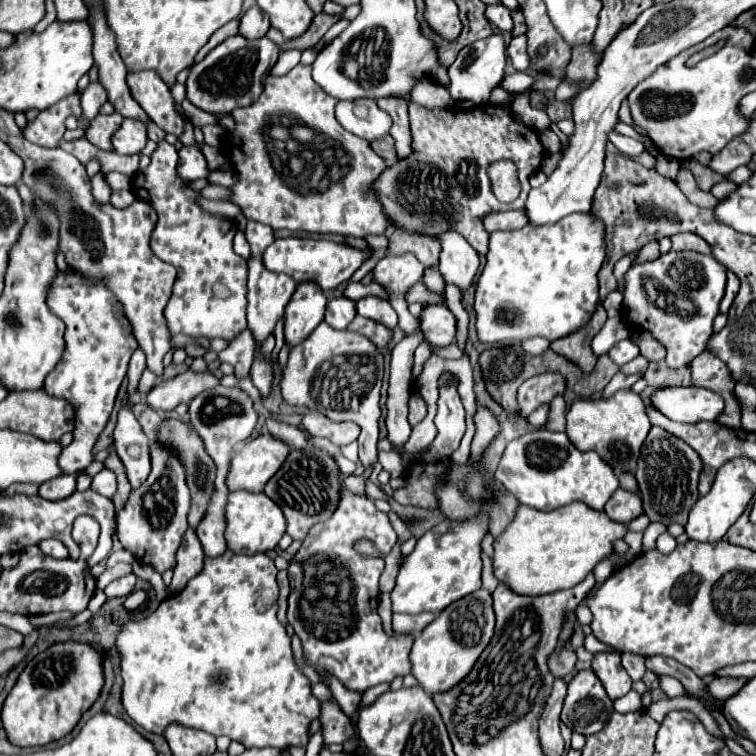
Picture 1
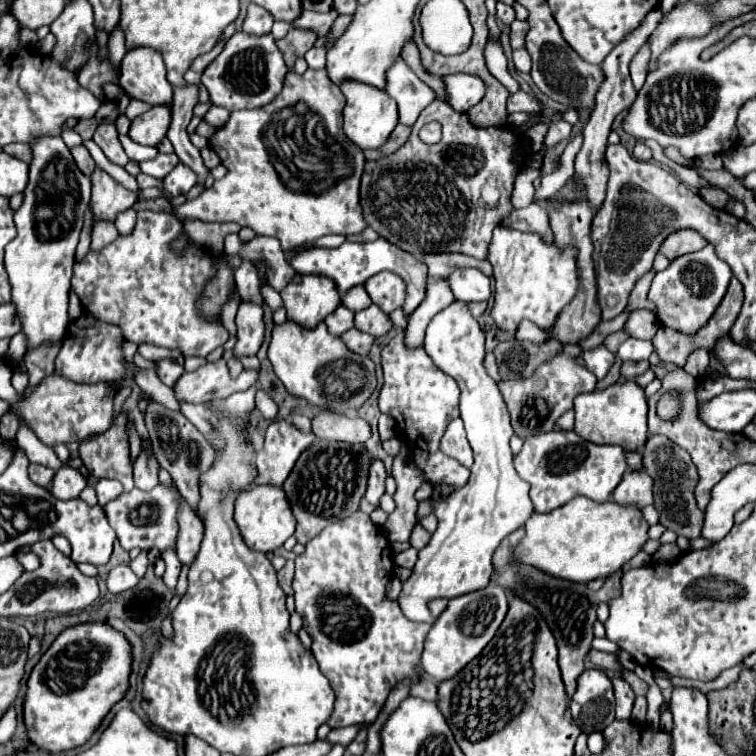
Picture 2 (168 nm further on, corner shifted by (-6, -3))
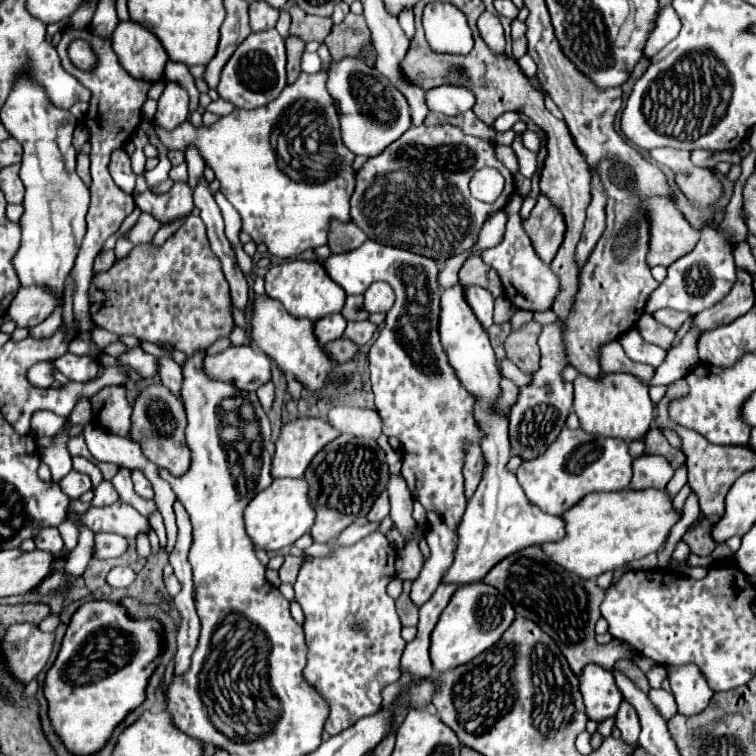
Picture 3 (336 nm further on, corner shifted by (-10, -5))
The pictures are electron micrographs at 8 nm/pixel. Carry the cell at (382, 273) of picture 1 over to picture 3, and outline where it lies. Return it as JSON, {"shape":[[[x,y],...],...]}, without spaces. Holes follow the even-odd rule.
{"shape":[[[378,281],[378,283],[372,283],[366,293],[364,293],[364,307],[370,311],[370,313],[386,313],[390,311],[390,307],[394,305],[394,289],[384,283],[384,281]]]}

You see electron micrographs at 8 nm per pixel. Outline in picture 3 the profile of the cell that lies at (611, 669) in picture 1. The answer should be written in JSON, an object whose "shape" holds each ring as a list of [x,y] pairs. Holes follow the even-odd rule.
{"shape":[[[622,701],[618,713],[616,713],[616,727],[620,729],[620,737],[630,743],[638,745],[638,735],[640,735],[640,723],[638,723],[638,713],[634,707],[630,707],[628,701]]]}

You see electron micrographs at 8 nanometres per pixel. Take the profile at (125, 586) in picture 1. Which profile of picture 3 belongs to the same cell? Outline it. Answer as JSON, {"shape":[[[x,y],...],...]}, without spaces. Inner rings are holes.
{"shape":[[[114,567],[108,577],[106,577],[106,583],[110,587],[128,587],[132,585],[132,581],[136,579],[136,573],[130,569],[130,567]]]}

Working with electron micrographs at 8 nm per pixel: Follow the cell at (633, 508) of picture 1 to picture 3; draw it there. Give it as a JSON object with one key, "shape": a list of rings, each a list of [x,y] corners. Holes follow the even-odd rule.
{"shape":[[[642,455],[634,459],[634,477],[628,489],[644,491],[644,489],[664,489],[672,479],[674,469],[660,455]]]}

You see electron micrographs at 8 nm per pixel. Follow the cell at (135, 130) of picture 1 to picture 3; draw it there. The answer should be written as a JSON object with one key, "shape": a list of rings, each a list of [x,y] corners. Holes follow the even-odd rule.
{"shape":[[[168,81],[162,97],[158,99],[154,125],[166,131],[172,131],[186,119],[188,119],[188,95],[178,83]]]}

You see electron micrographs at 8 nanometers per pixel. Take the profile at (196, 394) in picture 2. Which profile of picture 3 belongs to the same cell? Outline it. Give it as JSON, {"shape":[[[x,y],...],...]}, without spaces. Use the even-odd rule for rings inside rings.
{"shape":[[[242,345],[242,347],[230,347],[218,355],[208,355],[204,359],[204,373],[214,379],[214,381],[222,381],[222,383],[230,383],[242,391],[256,391],[260,385],[270,381],[270,357],[262,351],[252,349],[250,345]]]}

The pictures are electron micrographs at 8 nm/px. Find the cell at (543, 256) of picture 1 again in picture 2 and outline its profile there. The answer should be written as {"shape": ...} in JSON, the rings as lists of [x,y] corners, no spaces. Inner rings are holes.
{"shape":[[[498,225],[486,257],[494,267],[496,295],[492,317],[498,327],[510,335],[516,333],[516,327],[522,319],[534,321],[540,329],[554,327],[558,313],[566,303],[570,303],[578,287],[578,271],[574,261],[576,253],[576,249],[560,251],[556,245],[546,245],[534,233],[522,233],[506,225]]]}

